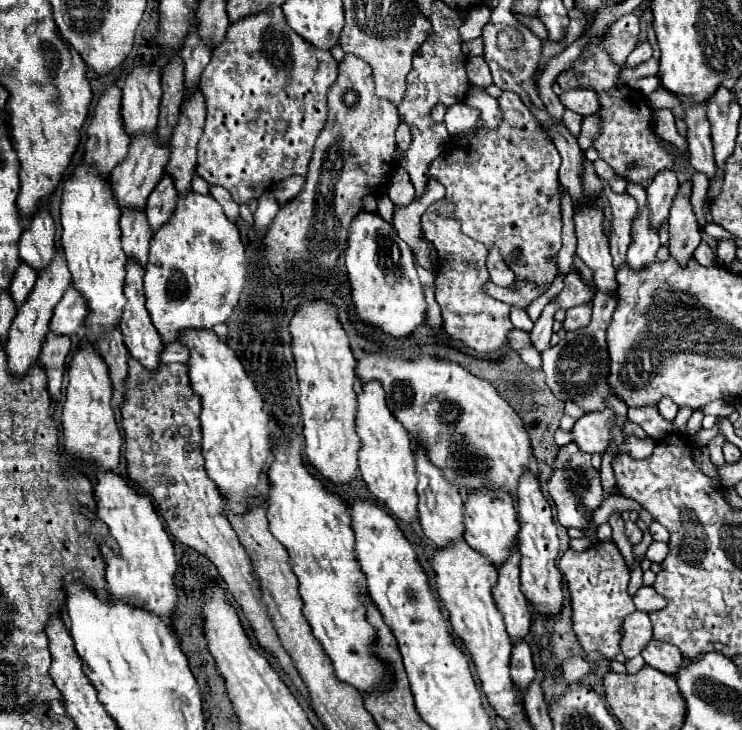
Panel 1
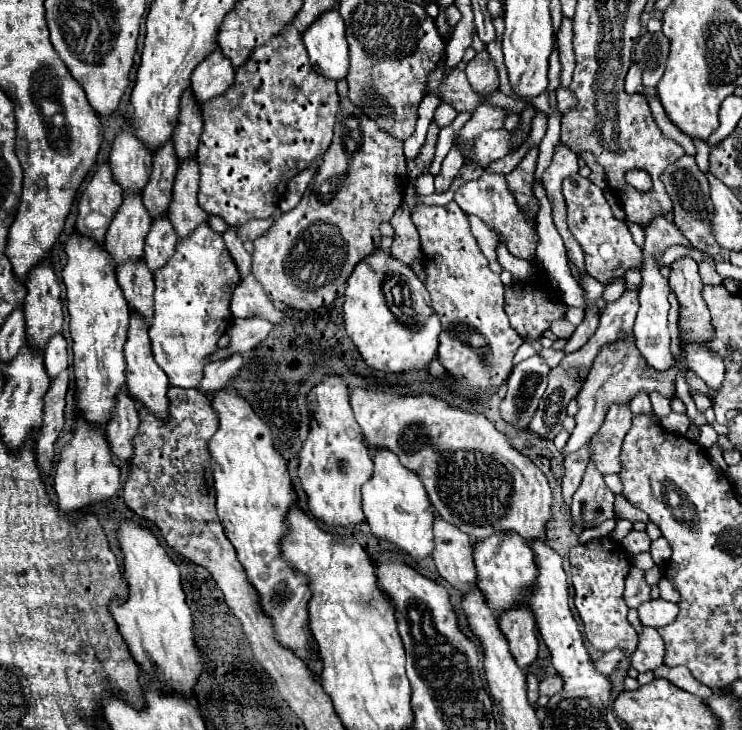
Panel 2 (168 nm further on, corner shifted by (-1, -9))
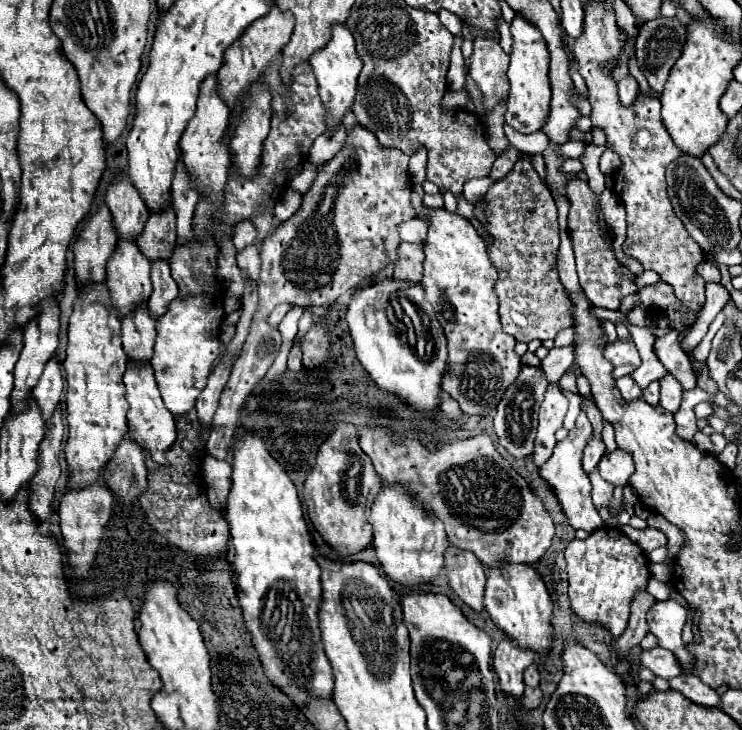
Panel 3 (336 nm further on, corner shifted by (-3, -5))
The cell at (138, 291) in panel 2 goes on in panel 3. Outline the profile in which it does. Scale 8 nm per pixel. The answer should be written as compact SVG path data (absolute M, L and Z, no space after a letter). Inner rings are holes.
M140 306L122 322L122 346L130 362L148 362L156 340L156 324L148 314L148 306Z

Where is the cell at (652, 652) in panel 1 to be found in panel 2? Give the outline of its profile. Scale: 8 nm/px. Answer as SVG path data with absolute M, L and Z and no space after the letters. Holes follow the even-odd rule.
M662 664L662 666L658 666L658 670L654 670L654 676L670 680L674 686L678 686L678 688L694 694L694 696L700 696L700 698L710 698L712 696L712 690L708 686L702 686L698 680L694 680L690 670L686 670L686 666L670 668L670 666Z

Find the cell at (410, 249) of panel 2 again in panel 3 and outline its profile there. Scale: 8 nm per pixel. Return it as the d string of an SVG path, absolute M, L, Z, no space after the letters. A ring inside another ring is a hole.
M402 242L398 252L400 252L398 254L400 258L394 264L394 278L408 280L408 282L420 282L422 280L422 264L424 264L422 244Z

